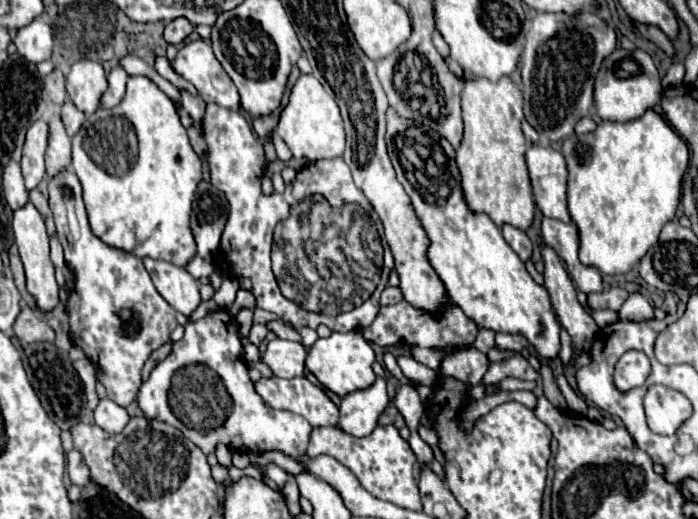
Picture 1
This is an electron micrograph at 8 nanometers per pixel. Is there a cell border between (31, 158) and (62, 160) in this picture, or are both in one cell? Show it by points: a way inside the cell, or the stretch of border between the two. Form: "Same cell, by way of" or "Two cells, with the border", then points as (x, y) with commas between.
Two cells, with the border (47, 119), (49, 127), (48, 148), (45, 152), (47, 178)

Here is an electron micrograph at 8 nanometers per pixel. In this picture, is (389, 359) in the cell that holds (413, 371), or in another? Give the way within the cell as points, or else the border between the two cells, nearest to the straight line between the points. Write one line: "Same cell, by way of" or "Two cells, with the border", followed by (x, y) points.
Two cells, with the border (397, 357), (398, 365), (400, 366), (400, 369), (402, 370), (404, 377), (406, 377), (408, 381), (411, 381), (411, 384)

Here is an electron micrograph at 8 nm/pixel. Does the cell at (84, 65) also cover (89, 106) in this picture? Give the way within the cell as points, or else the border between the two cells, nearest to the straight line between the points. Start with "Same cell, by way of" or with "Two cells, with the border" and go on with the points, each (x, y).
Same cell, by way of (87, 86)

